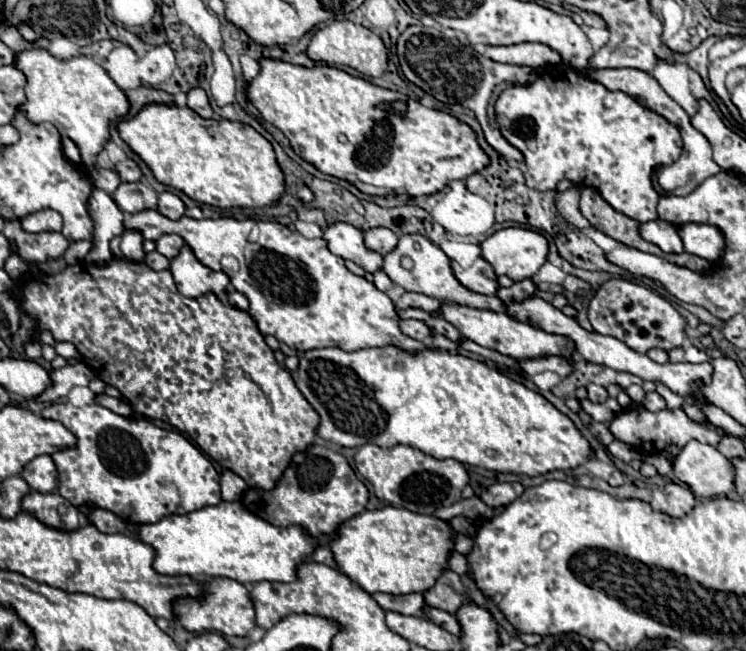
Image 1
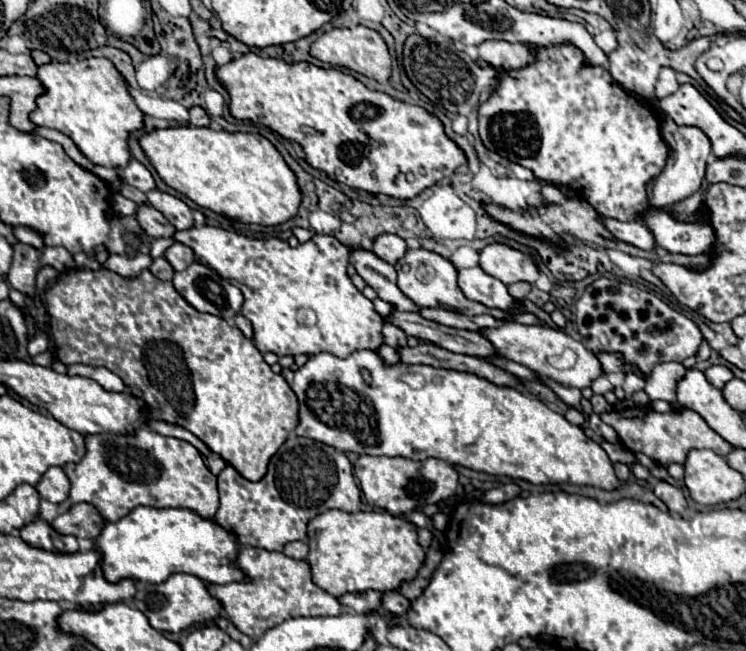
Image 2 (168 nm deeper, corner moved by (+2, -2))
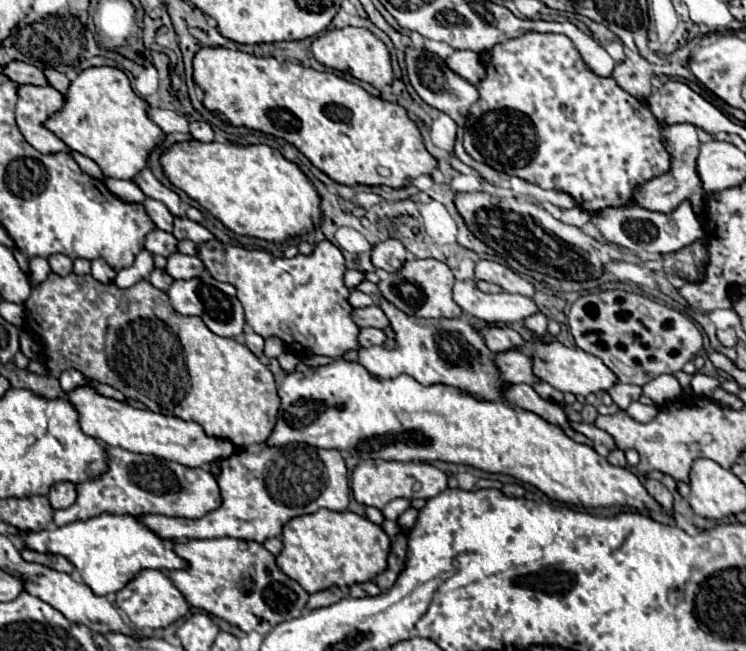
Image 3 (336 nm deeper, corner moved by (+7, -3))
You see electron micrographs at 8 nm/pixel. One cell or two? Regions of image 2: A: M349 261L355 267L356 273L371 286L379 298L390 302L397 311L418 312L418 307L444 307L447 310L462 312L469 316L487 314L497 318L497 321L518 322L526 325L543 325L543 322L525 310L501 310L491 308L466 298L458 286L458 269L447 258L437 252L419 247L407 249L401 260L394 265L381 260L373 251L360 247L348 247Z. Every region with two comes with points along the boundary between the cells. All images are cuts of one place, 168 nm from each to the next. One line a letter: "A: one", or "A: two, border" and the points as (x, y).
A: two, border (394, 265), (396, 285), (417, 307)

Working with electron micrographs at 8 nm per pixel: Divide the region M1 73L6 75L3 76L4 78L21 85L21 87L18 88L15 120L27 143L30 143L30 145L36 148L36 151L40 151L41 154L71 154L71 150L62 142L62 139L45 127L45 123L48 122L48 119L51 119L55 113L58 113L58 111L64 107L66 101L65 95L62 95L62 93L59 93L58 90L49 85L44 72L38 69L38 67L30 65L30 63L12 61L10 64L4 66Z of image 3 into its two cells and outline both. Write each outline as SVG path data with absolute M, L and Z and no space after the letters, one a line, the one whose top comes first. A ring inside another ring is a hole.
M12 61L1 70L6 79L12 80L20 85L48 86L48 81L44 72L30 63L23 61Z
M21 85L15 106L15 120L20 132L41 154L71 154L68 146L45 127L48 119L64 107L65 95L51 85Z

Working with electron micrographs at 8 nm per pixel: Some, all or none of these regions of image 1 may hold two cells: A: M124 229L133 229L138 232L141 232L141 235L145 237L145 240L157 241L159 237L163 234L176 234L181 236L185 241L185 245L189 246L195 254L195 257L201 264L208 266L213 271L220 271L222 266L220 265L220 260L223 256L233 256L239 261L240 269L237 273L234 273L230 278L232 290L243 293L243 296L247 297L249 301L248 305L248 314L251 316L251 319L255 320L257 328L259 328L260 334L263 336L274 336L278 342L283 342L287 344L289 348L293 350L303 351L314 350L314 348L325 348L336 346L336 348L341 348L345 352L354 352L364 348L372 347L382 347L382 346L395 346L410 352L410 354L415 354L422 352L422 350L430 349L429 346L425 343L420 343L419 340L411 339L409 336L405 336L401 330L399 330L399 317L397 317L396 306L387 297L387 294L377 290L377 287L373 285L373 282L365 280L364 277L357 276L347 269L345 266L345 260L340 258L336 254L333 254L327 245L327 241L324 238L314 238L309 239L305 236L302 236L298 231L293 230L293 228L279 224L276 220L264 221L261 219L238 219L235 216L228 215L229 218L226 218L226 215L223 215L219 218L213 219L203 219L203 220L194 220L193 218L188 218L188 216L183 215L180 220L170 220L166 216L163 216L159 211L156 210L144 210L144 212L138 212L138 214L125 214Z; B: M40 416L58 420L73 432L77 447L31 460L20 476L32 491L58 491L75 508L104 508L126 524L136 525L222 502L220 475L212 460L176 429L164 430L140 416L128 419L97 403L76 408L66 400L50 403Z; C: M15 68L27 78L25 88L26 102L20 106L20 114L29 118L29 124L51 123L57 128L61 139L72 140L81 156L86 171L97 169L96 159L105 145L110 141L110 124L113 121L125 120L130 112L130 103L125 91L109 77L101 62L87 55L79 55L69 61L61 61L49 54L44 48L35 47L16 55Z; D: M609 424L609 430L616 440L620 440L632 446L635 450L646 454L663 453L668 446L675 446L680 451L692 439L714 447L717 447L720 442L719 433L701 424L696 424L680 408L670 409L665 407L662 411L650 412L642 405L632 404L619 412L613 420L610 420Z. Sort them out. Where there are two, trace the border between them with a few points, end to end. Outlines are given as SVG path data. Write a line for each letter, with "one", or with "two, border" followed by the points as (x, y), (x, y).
A: one
B: two, border (52, 455), (52, 461), (57, 471), (58, 490)
C: one
D: one

